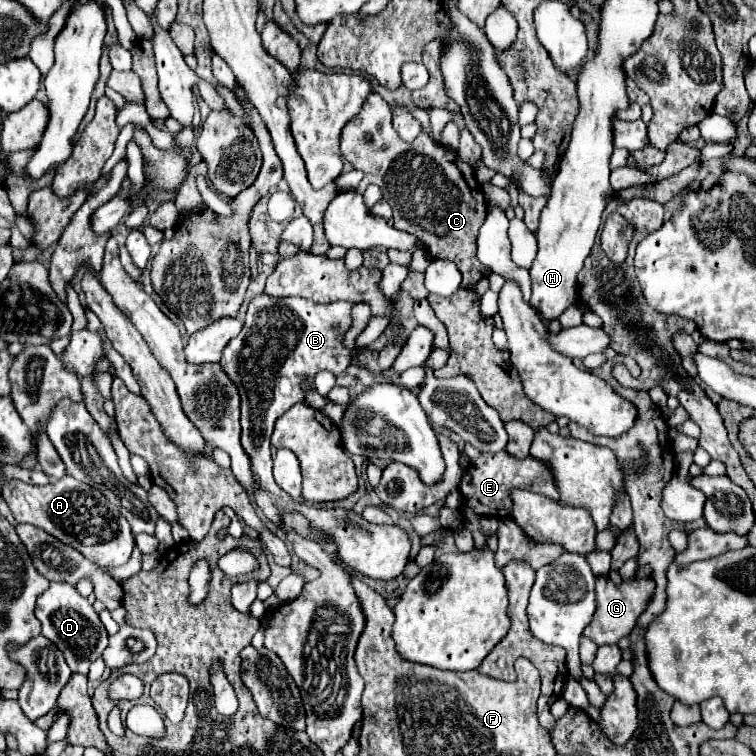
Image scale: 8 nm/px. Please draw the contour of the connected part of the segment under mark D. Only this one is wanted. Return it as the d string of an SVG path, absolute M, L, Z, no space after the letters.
M50 582L50 588L36 602L36 618L42 622L42 634L52 644L58 646L58 650L64 654L64 658L66 658L72 672L86 674L88 666L96 658L102 656L102 652L104 652L104 648L108 644L106 628L100 622L96 610L70 584Z

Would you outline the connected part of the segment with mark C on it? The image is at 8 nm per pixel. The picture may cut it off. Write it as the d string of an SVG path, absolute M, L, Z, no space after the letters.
M370 94L362 112L344 126L342 156L364 172L356 192L364 194L368 184L376 184L394 210L394 226L420 238L432 258L456 262L464 274L462 286L468 288L488 274L488 268L476 260L476 238L486 220L486 202L474 170L424 132L412 144L404 142L390 122L388 102L380 94Z

